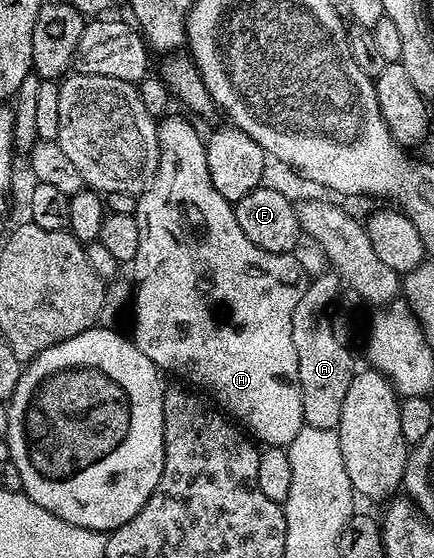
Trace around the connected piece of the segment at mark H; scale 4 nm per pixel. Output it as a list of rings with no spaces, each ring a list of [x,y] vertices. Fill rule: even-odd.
[[[173,113],[166,114],[157,124],[157,140],[159,141],[157,172],[154,173],[149,186],[137,196],[136,220],[139,231],[139,245],[138,252],[135,253],[135,257],[131,262],[133,275],[137,278],[135,281],[132,280],[131,283],[132,341],[155,364],[158,372],[166,373],[165,371],[170,371],[173,375],[182,375],[186,379],[186,381],[184,380],[186,384],[194,383],[194,385],[189,384],[194,388],[206,387],[222,403],[220,406],[254,440],[270,447],[288,448],[289,442],[301,432],[305,423],[303,405],[301,404],[301,386],[299,385],[299,357],[295,357],[295,345],[293,344],[293,314],[295,313],[295,305],[299,305],[299,301],[305,292],[307,275],[305,279],[300,265],[293,260],[294,256],[292,254],[276,255],[275,253],[267,253],[263,249],[259,249],[259,245],[247,241],[247,233],[243,233],[243,229],[239,229],[239,221],[233,212],[234,204],[223,198],[219,193],[219,189],[215,189],[215,185],[211,181],[211,173],[207,169],[206,140],[203,135],[201,139],[200,133],[183,116],[173,115]]]

